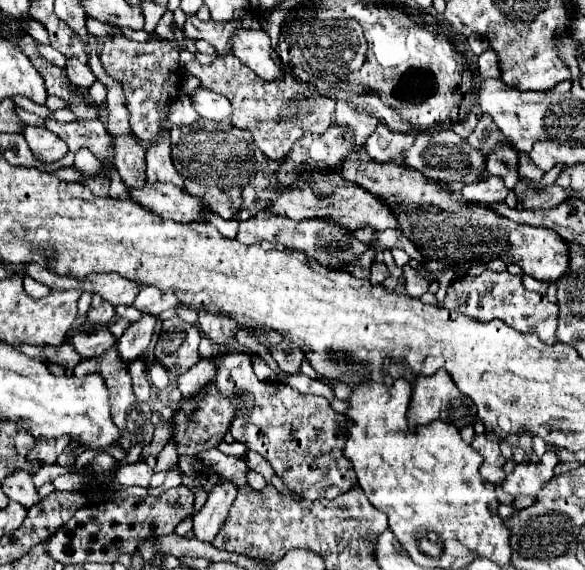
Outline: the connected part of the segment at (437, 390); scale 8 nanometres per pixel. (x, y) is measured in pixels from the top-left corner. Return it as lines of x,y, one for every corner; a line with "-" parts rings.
437,370
433,376
419,376
415,380
407,420
409,420
411,428
431,424
433,420
443,420
457,428
463,428
477,420
477,406
473,404
473,400
469,400
467,396
461,396
461,392
457,392
457,386
453,384
451,376
445,370

